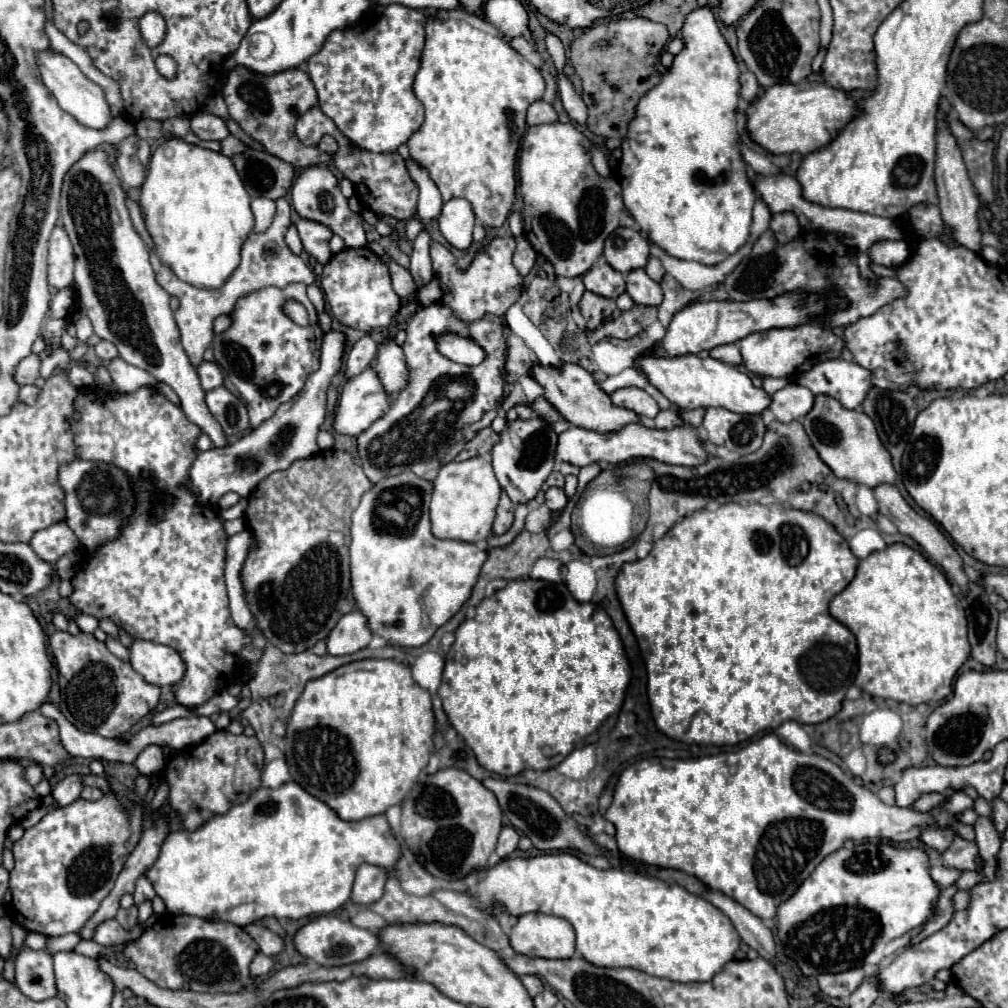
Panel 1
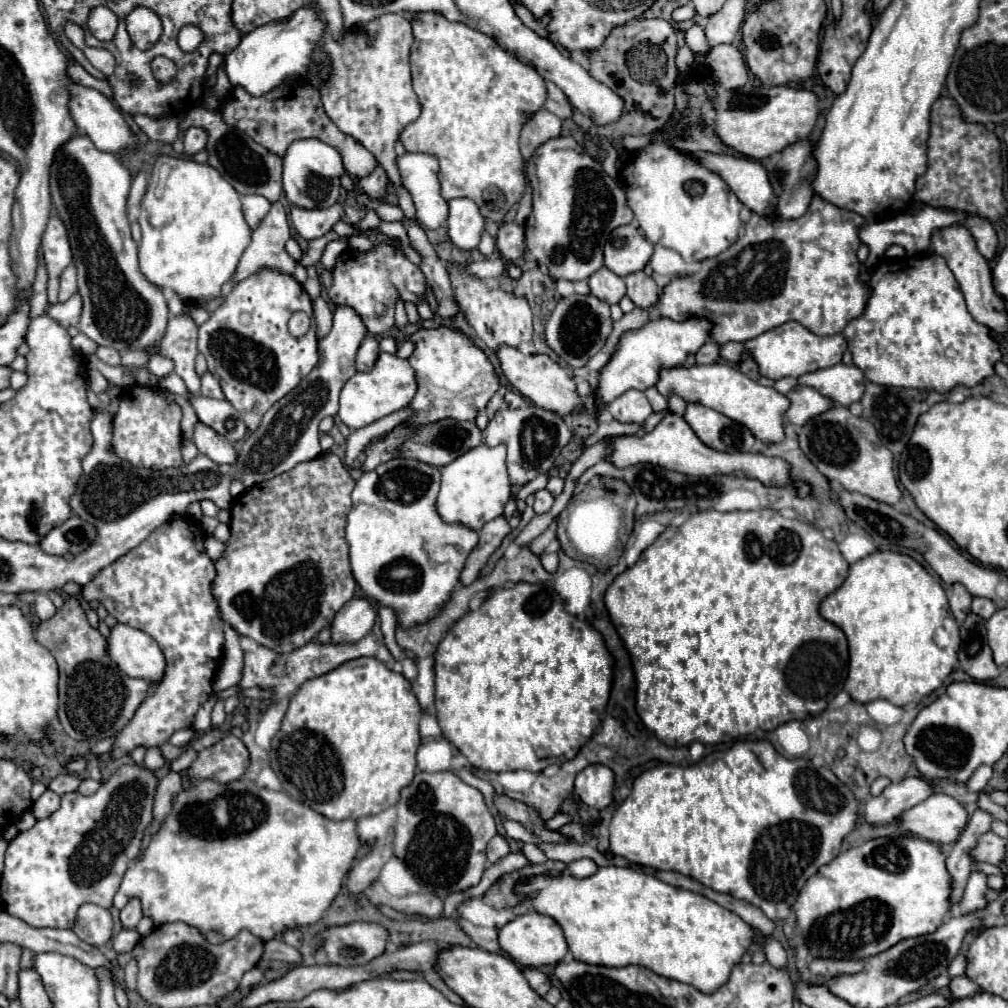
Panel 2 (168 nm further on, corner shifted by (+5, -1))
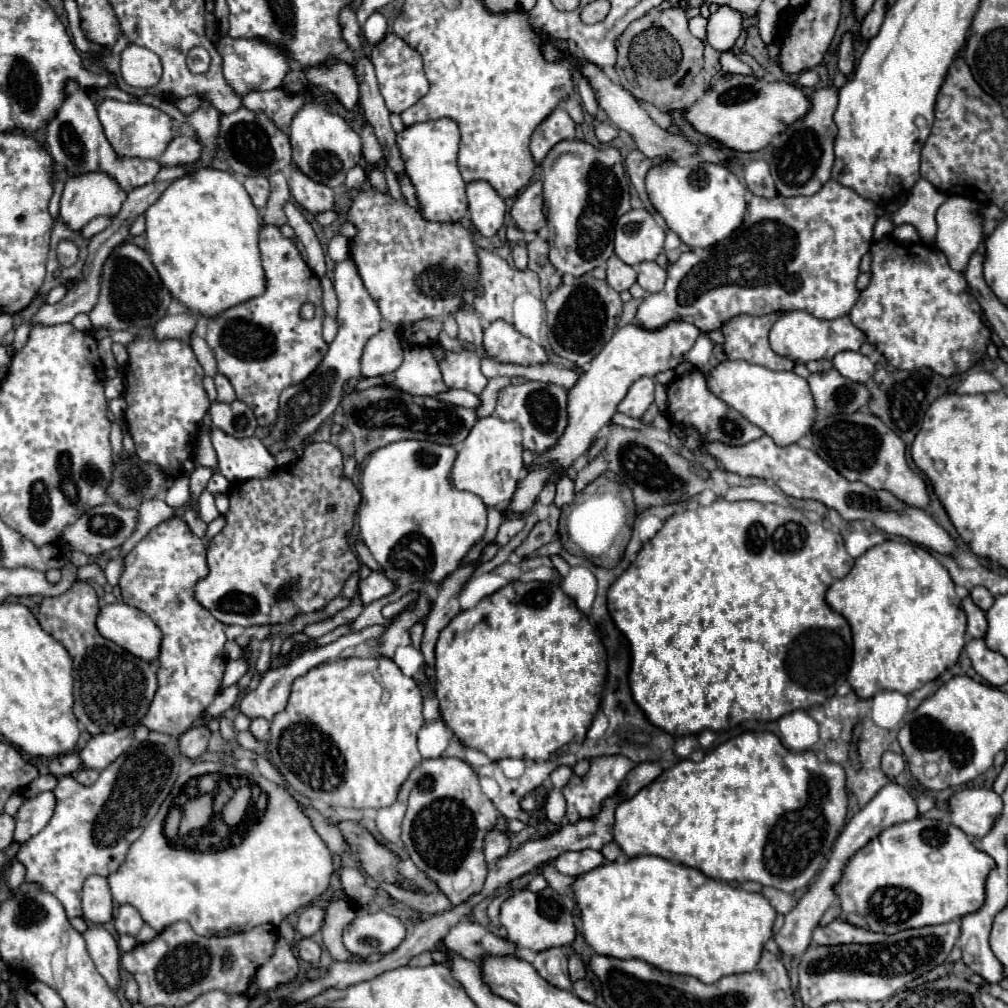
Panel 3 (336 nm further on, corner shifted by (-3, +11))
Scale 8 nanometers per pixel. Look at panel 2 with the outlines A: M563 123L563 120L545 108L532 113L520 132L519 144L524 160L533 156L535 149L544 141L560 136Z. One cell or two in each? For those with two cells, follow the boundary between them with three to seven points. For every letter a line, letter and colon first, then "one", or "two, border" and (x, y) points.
A: one

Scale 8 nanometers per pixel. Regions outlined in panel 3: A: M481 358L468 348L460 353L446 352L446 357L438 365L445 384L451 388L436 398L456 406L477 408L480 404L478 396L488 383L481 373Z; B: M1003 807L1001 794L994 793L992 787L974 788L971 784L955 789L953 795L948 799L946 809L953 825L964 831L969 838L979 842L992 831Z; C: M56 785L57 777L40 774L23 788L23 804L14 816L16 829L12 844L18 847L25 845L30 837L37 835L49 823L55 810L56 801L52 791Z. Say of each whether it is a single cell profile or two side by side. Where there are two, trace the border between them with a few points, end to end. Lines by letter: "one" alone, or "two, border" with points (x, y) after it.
A: two, border (451, 387), (463, 387), (477, 396)
B: one
C: two, border (51, 791), (46, 790), (24, 798)

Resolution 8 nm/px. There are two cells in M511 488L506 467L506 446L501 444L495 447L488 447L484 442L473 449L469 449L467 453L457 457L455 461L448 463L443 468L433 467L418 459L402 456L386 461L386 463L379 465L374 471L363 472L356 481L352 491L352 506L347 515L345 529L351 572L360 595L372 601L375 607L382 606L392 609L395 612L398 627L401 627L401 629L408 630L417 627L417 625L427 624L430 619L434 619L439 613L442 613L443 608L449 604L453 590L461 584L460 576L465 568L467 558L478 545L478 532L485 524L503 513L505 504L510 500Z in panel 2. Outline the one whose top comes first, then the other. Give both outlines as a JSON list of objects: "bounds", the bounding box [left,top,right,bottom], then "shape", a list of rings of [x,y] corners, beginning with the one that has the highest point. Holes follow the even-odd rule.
[{"bounds":[436,442,511,532],"shape":[[[484,442],[469,449],[452,463],[440,468],[440,490],[436,499],[437,514],[445,523],[461,524],[480,532],[485,524],[503,513],[511,496],[506,467],[506,446],[488,447]]]},{"bounds":[345,456,478,629],"shape":[[[406,456],[386,461],[386,463],[379,465],[377,469],[371,472],[363,472],[360,478],[356,481],[355,487],[352,491],[352,506],[347,515],[346,521],[346,535],[345,540],[349,549],[349,562],[353,579],[355,579],[357,589],[360,595],[364,596],[375,607],[382,606],[392,609],[395,612],[398,627],[401,629],[413,629],[417,625],[427,624],[430,619],[434,619],[439,613],[443,612],[443,608],[449,604],[453,590],[460,582],[462,570],[465,568],[467,558],[478,545],[478,532],[467,529],[461,524],[445,523],[441,516],[437,514],[436,499],[440,490],[440,468],[427,465],[415,458],[406,458]]]}]

